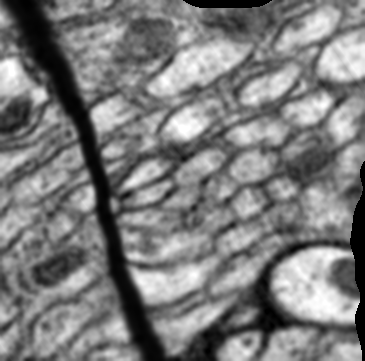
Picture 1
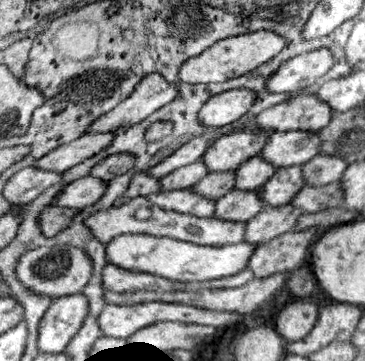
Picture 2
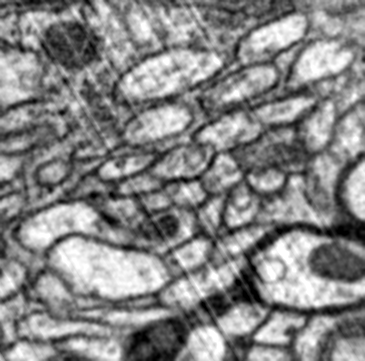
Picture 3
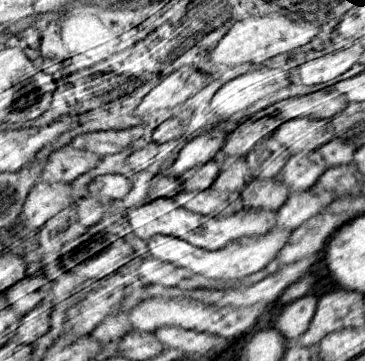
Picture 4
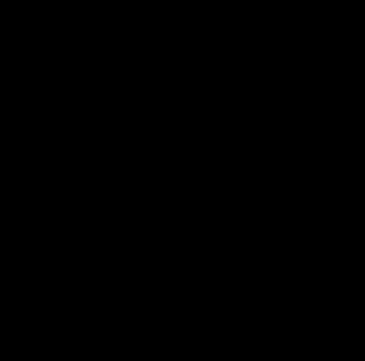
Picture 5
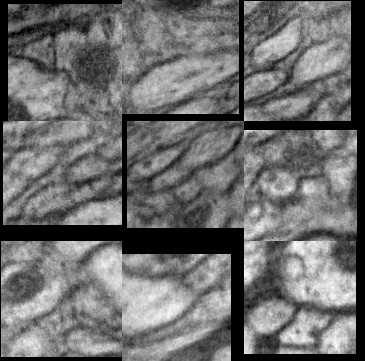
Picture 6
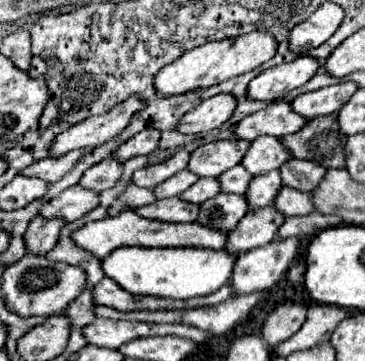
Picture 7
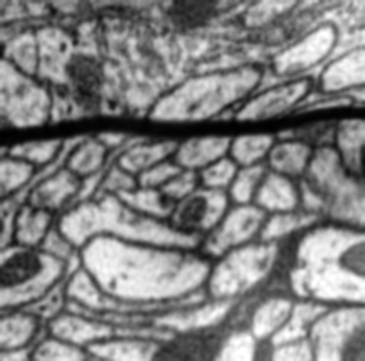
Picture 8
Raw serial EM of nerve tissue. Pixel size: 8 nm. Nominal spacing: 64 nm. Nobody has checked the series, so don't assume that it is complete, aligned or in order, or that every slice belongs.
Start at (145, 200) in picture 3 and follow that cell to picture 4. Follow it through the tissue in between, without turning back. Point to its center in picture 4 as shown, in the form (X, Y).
(236, 174)

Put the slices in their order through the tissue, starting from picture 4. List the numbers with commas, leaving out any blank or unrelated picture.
4, 1, 2, 7, 8, 6, 3

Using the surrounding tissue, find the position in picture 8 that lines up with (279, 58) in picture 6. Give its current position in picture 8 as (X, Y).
(296, 71)

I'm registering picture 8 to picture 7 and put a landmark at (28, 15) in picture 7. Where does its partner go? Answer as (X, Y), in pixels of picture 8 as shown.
(32, 16)

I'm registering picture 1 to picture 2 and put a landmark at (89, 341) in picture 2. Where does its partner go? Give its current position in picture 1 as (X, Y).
(79, 350)

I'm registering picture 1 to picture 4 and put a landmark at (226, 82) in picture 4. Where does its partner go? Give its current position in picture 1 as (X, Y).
(177, 108)

